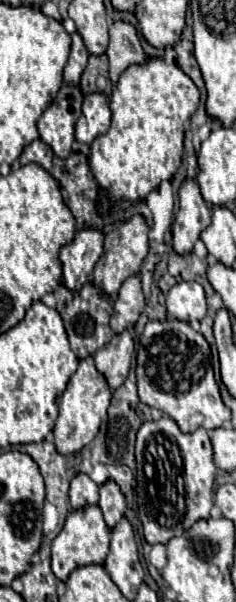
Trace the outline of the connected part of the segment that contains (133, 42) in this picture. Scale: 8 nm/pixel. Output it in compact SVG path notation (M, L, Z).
M125 22L111 24L107 56L109 56L109 78L113 84L117 84L119 76L131 64L145 64L147 62L147 56L141 48L137 30Z

